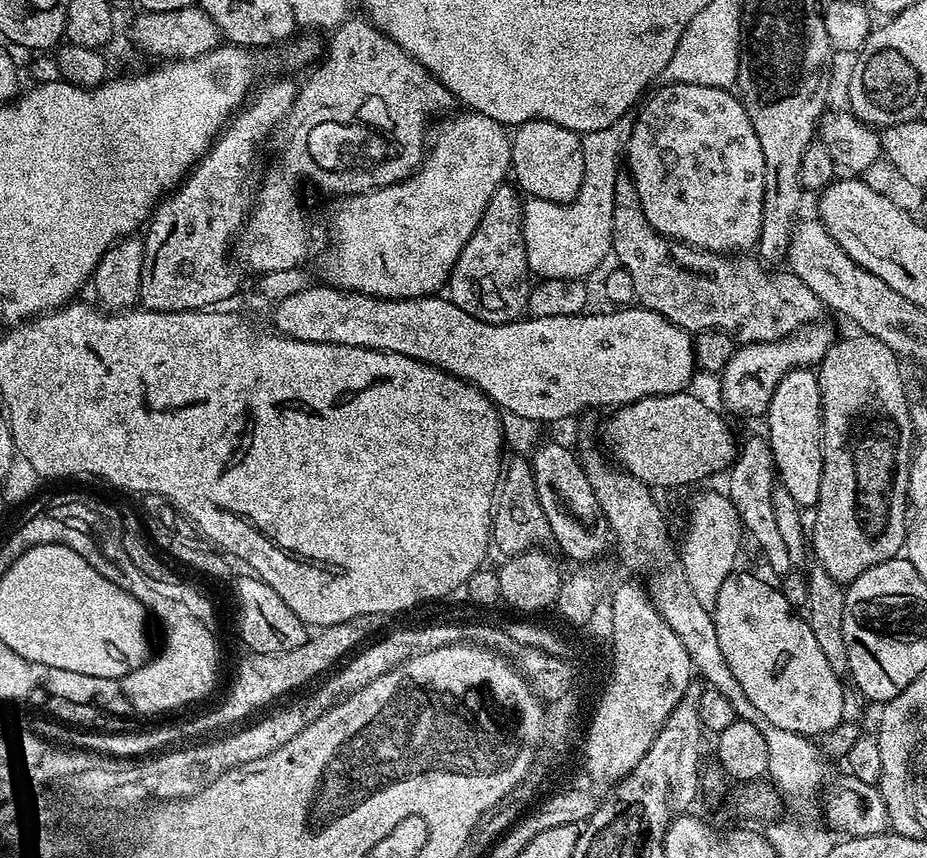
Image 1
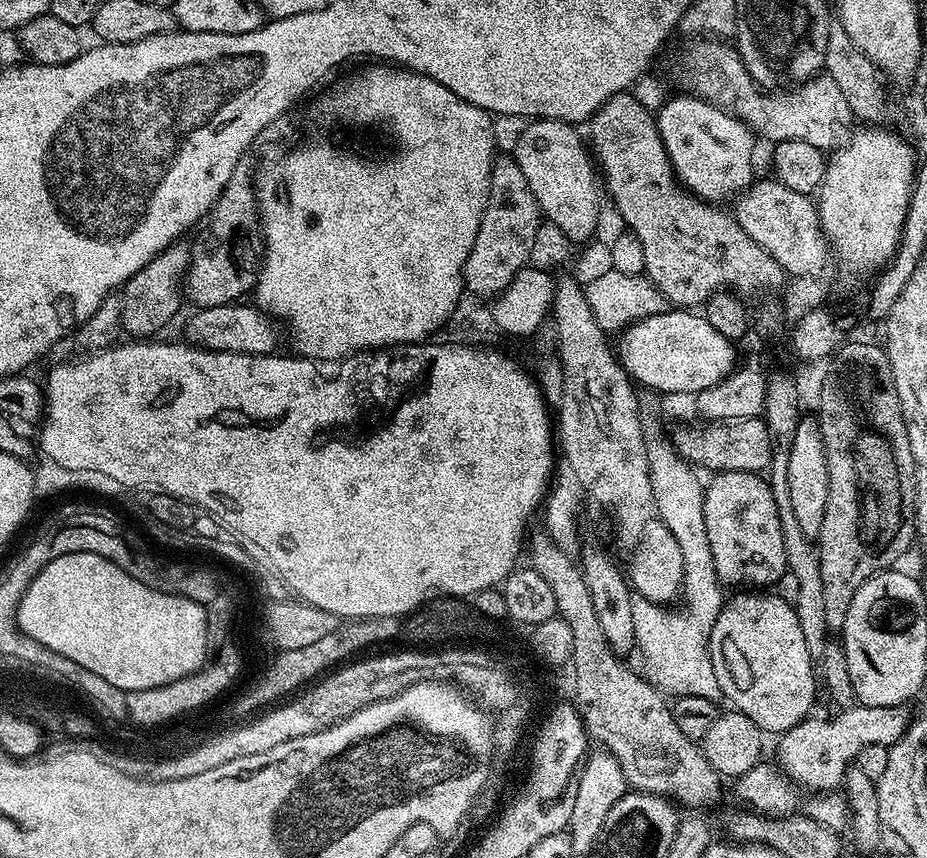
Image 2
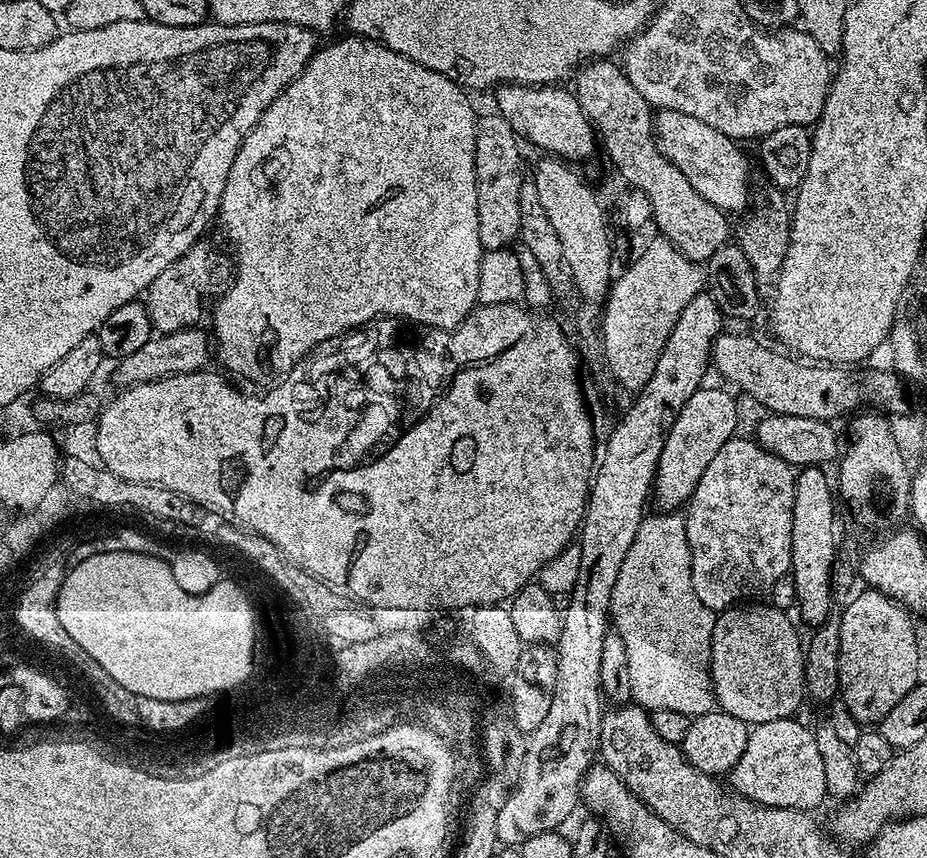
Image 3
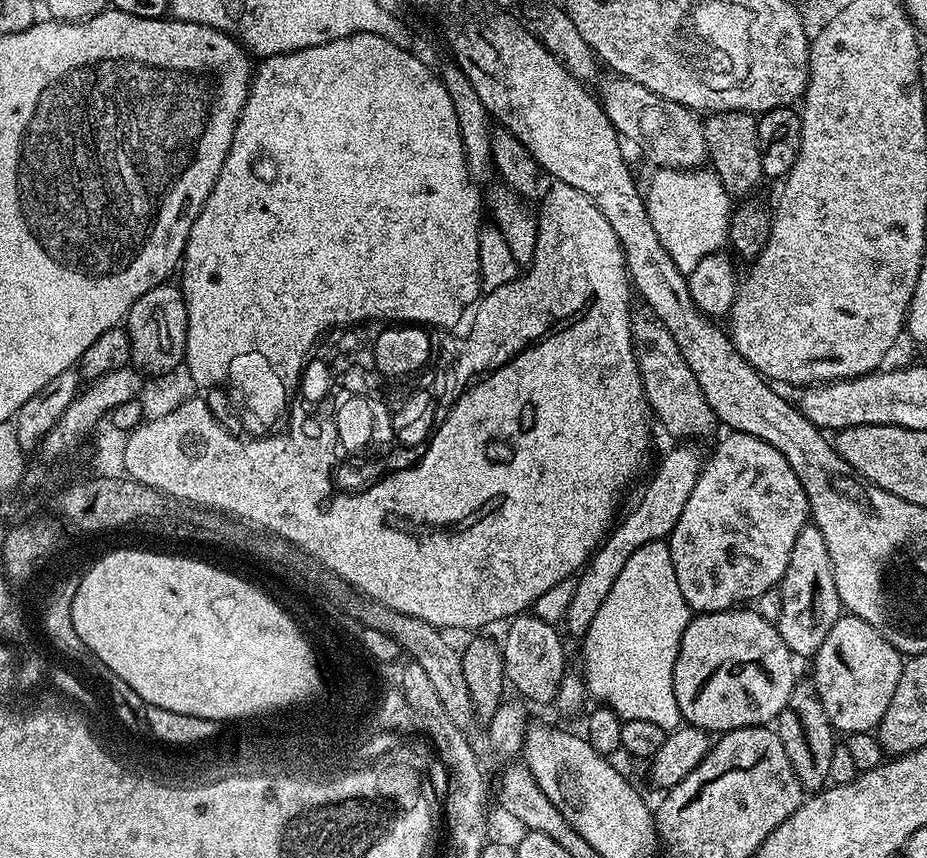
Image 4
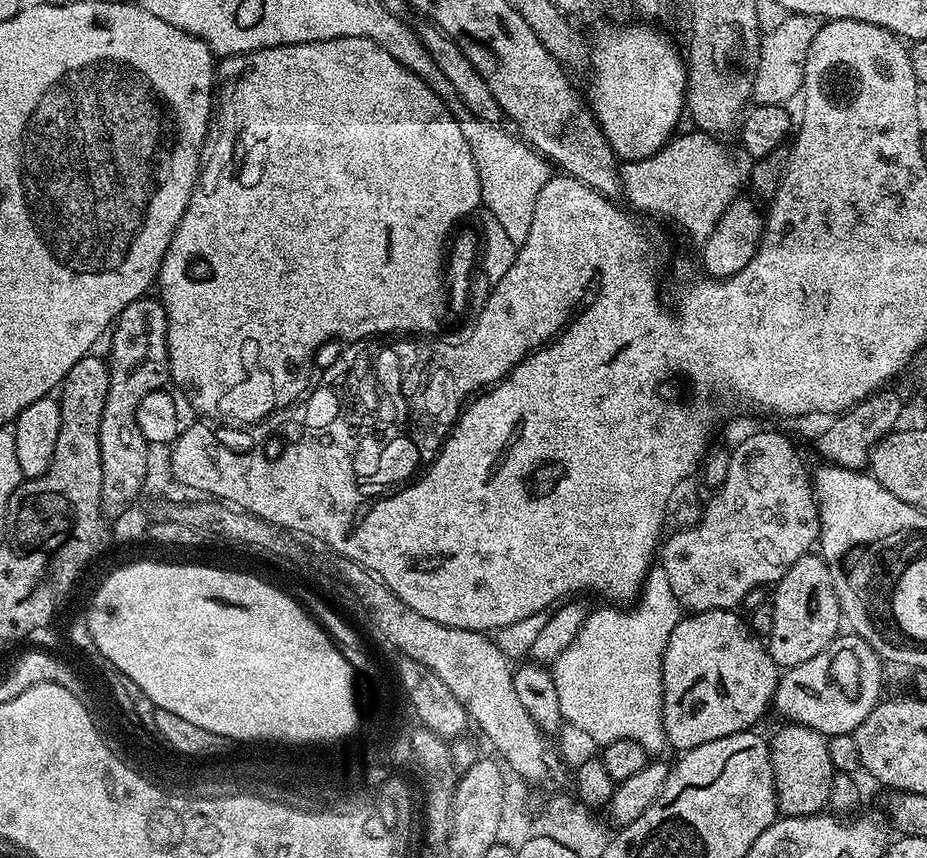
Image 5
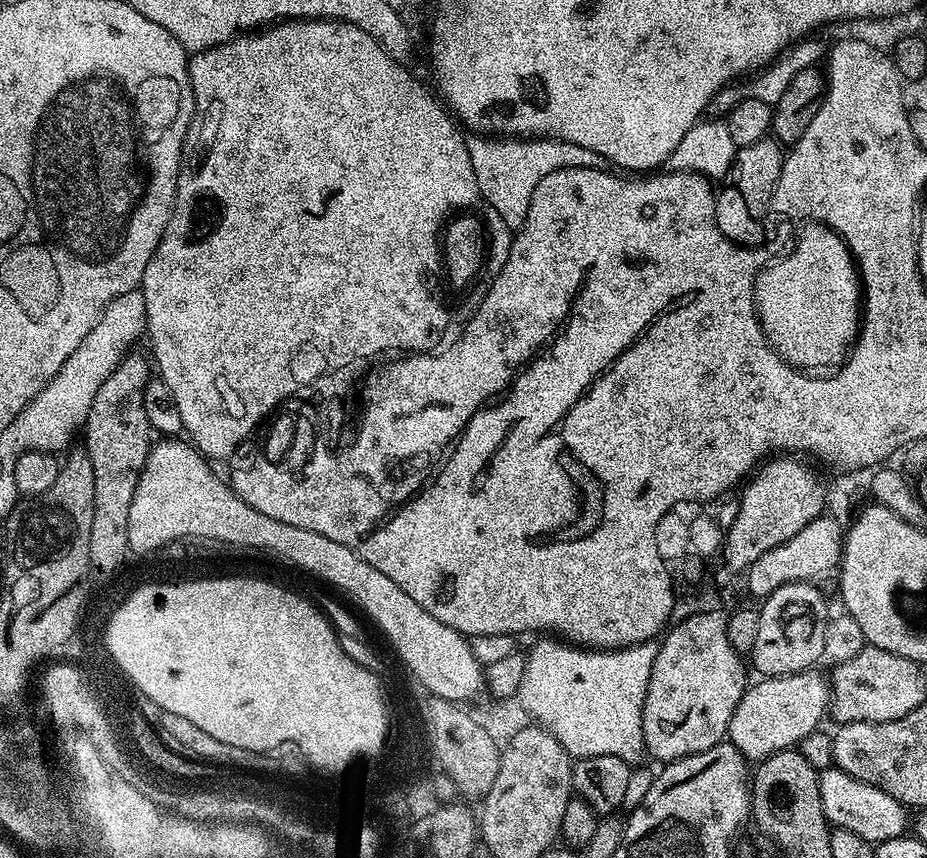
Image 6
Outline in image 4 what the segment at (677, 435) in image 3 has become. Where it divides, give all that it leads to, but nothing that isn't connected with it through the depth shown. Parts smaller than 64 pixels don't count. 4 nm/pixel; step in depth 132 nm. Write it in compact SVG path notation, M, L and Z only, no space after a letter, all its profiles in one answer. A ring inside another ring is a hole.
M680 442L660 460L656 473L648 480L640 501L632 508L632 513L624 521L617 523L609 531L600 547L592 553L587 564L575 577L576 589L572 592L572 601L568 604L568 632L576 638L583 637L590 622L594 622L594 614L598 614L602 602L606 602L606 594L610 594L610 586L614 586L614 578L622 574L622 566L642 546L655 540L667 541L674 530L678 518L682 518L682 509L686 507L686 498L690 498L690 490L694 490L694 482L698 482L702 467L702 455L692 442Z

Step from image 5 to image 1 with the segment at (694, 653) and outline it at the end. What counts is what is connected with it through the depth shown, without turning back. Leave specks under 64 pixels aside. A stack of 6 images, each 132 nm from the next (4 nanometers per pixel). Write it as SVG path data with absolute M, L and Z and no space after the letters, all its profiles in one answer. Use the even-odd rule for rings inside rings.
M734 570L722 582L718 602L711 609L726 666L746 690L746 698L763 723L809 738L823 737L845 719L841 673L826 662L807 619L786 602L779 587L759 580L752 572L740 571Z

